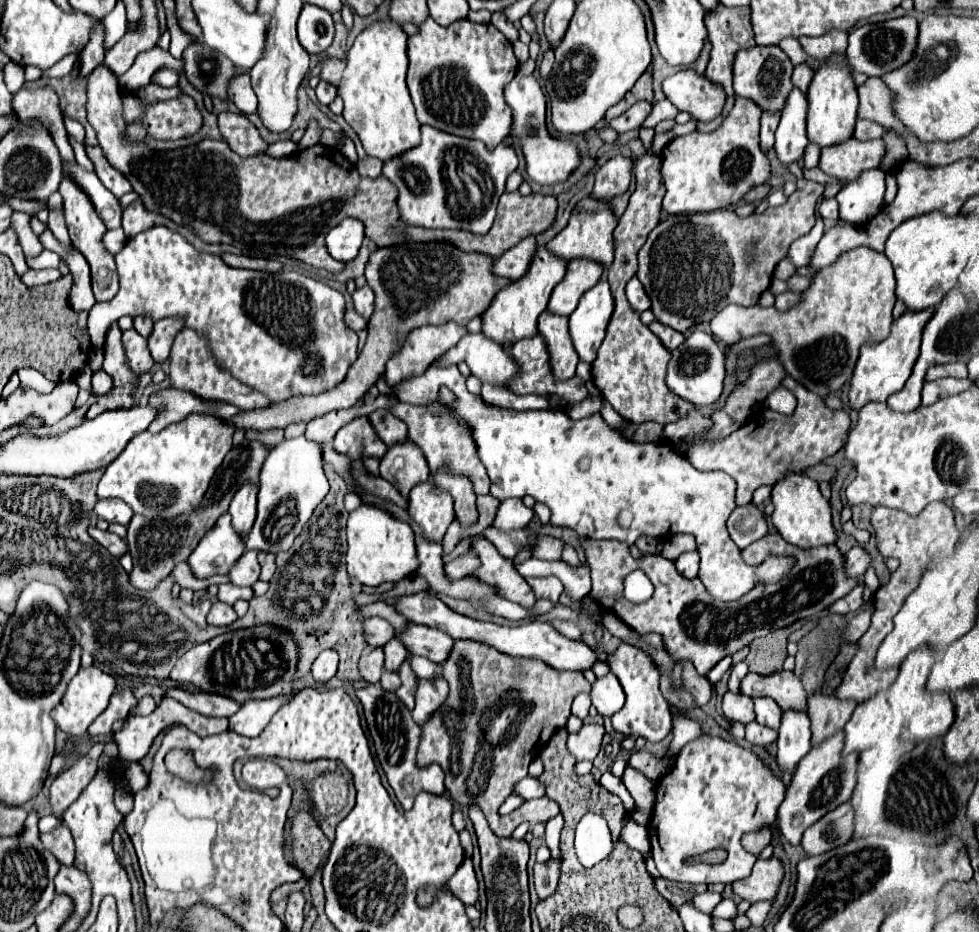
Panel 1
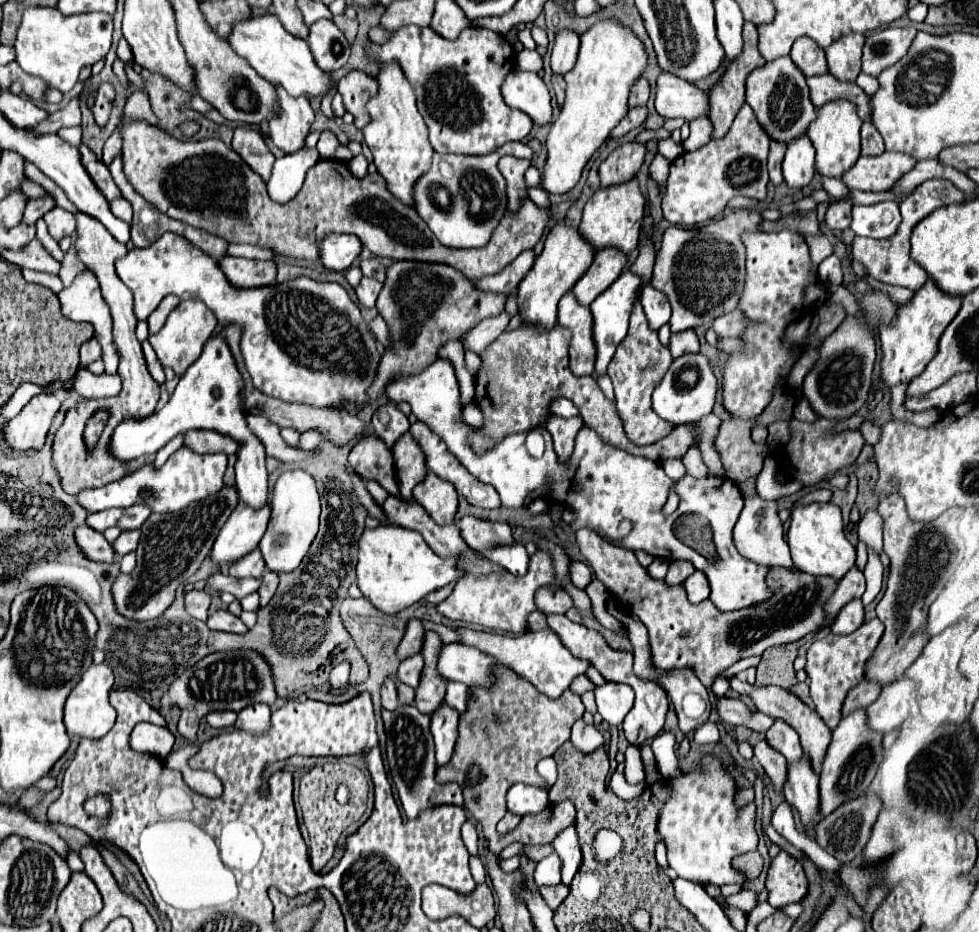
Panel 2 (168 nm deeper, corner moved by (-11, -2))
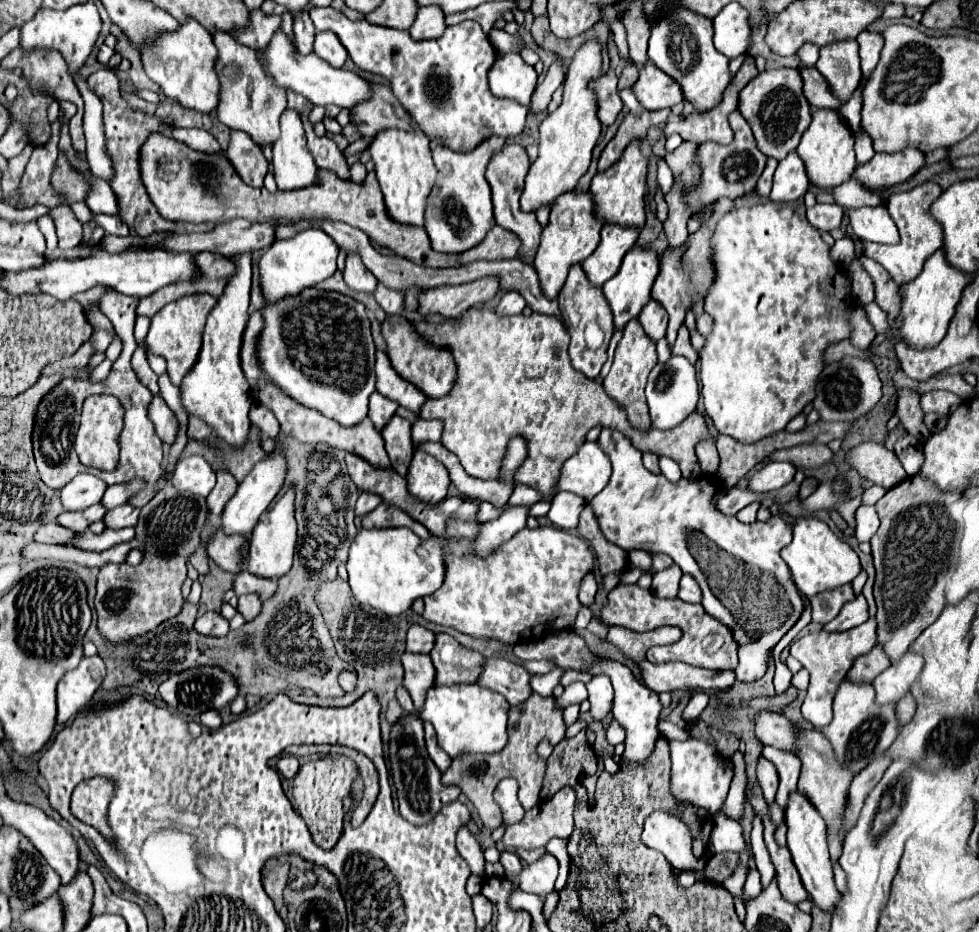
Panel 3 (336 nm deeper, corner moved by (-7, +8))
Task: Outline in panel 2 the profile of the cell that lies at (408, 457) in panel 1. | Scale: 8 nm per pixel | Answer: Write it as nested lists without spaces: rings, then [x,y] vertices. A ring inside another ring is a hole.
[[[406,432],[392,448],[396,476],[400,482],[400,494],[404,500],[412,498],[412,488],[426,478],[426,458],[418,442]]]

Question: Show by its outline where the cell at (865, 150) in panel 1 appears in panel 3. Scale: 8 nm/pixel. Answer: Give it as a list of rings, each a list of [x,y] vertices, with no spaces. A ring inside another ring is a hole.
[[[904,148],[904,152],[880,152],[866,164],[856,166],[854,178],[870,190],[890,188],[906,182],[924,166],[924,154],[916,148]]]

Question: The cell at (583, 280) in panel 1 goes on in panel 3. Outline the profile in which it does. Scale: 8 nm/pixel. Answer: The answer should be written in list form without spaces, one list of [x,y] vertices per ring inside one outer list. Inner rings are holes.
[[[604,224],[602,242],[594,250],[594,254],[582,262],[586,278],[594,286],[602,286],[606,280],[610,280],[618,272],[624,254],[636,244],[638,234],[640,230],[636,228],[620,228],[618,224]]]

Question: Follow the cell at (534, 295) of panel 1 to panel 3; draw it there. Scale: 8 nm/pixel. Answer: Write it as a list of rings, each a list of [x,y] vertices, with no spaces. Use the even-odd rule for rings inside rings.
[[[566,192],[556,198],[556,202],[552,204],[552,210],[550,210],[550,222],[542,230],[540,248],[534,258],[534,268],[536,268],[538,280],[540,280],[540,286],[542,286],[542,292],[546,298],[556,300],[556,296],[568,276],[570,266],[580,264],[596,250],[596,246],[600,244],[602,226],[604,226],[604,222],[600,222],[594,216],[594,204],[592,204],[590,194]]]

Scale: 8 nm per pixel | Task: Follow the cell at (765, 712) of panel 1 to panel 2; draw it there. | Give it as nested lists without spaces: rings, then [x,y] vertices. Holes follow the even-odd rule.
[[[776,720],[772,730],[768,730],[768,734],[766,734],[766,742],[776,752],[780,752],[786,758],[788,764],[794,764],[796,760],[800,760],[804,756],[804,752],[800,748],[800,742],[796,738],[796,732],[786,722]]]

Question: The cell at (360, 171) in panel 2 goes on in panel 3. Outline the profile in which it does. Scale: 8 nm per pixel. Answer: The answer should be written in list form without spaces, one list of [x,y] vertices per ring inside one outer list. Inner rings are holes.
[[[356,162],[349,166],[349,174],[351,177],[350,180],[358,184],[361,184],[364,181],[367,173],[368,172],[365,165],[363,165],[361,162]]]

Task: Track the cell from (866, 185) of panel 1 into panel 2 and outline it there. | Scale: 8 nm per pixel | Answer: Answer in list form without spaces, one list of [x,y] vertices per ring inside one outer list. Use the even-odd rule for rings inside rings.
[[[880,202],[874,206],[854,206],[852,224],[856,236],[886,240],[898,232],[902,218],[896,202]]]

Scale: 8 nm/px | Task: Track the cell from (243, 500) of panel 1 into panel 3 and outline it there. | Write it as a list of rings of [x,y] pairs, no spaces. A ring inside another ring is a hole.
[[[238,254],[232,258],[238,266],[236,274],[230,278],[224,294],[218,298],[216,308],[208,316],[200,356],[180,384],[180,400],[188,416],[204,418],[204,422],[218,434],[220,440],[224,440],[234,450],[240,450],[248,442],[252,428],[252,422],[248,418],[252,406],[250,386],[240,368],[240,344],[248,320],[252,266],[250,254]]]

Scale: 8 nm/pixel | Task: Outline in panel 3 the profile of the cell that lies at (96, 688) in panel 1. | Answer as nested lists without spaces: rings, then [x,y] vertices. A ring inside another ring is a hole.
[[[90,656],[82,658],[80,666],[66,672],[58,682],[58,722],[64,724],[68,718],[78,714],[100,688],[106,676],[106,666],[102,658]]]

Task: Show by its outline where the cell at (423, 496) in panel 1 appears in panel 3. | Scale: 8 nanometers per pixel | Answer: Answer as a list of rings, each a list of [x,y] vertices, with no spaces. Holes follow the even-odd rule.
[[[416,450],[406,480],[408,492],[428,506],[440,504],[446,498],[450,486],[448,470],[444,468],[444,464],[422,450]]]

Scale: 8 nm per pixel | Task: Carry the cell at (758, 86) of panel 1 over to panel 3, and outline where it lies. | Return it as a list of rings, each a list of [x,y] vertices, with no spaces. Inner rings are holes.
[[[798,68],[764,70],[752,78],[740,92],[738,104],[742,116],[750,122],[758,148],[776,160],[782,160],[790,150],[800,144],[804,130],[810,124],[810,104],[802,92],[802,80]]]

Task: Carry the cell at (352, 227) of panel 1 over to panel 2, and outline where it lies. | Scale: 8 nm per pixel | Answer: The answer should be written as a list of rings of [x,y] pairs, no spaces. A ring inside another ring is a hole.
[[[328,234],[320,242],[320,264],[330,272],[342,272],[362,252],[362,246],[352,234]]]

